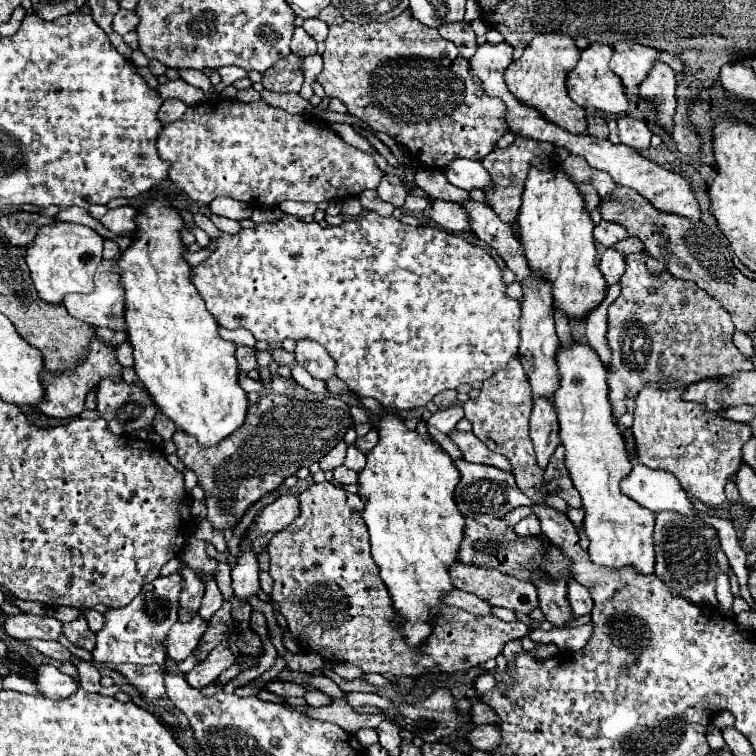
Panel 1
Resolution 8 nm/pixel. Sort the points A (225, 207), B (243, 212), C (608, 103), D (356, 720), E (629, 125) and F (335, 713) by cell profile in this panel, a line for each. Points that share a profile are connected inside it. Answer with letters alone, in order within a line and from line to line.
A B
C
D F
E

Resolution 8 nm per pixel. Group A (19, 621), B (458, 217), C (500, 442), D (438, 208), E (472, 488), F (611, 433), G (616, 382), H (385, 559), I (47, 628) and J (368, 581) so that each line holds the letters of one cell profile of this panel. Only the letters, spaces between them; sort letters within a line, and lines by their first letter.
A I
B D
C
E
F
G
H
J

